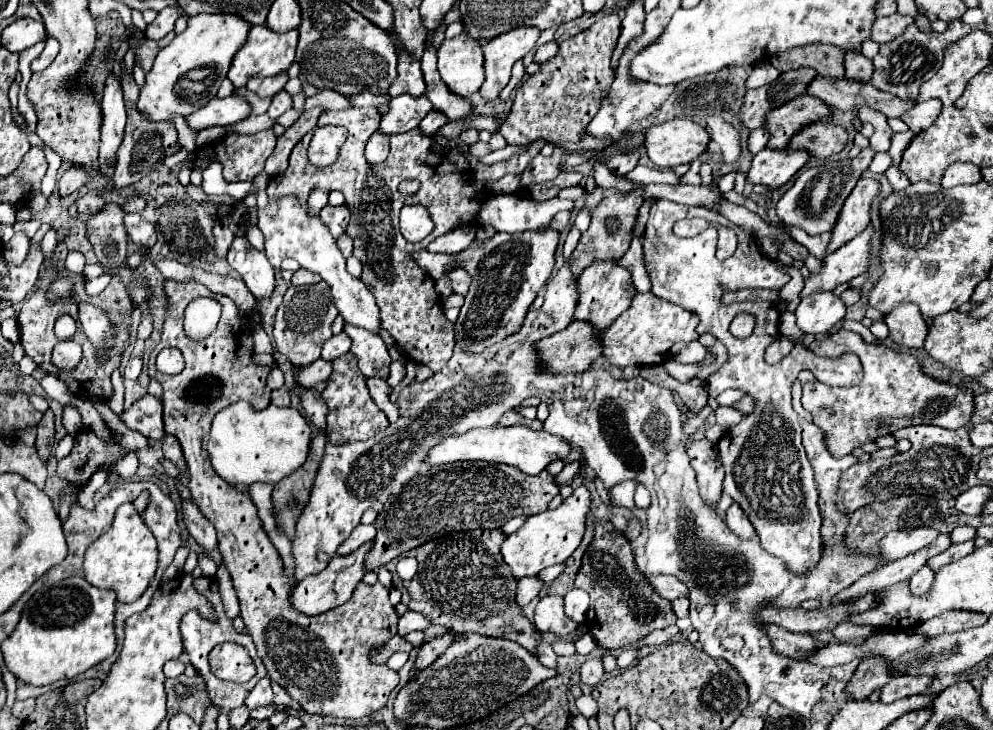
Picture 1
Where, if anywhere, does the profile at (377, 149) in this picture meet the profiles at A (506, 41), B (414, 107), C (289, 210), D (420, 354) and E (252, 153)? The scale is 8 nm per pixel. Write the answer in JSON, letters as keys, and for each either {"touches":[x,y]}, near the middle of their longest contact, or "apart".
{"A":"apart","B":{"touches":[383,133]},"C":"apart","D":{"touches":[364,153]},"E":"apart"}

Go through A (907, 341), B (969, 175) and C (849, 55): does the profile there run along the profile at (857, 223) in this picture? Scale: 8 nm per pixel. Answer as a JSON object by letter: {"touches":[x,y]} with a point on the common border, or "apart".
{"A":"apart","B":"apart","C":"apart"}

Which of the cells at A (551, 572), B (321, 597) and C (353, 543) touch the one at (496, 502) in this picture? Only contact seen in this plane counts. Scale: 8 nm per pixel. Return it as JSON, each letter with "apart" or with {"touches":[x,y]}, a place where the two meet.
{"A":"apart","B":{"touches":[365,556]},"C":{"touches":[375,532]}}

